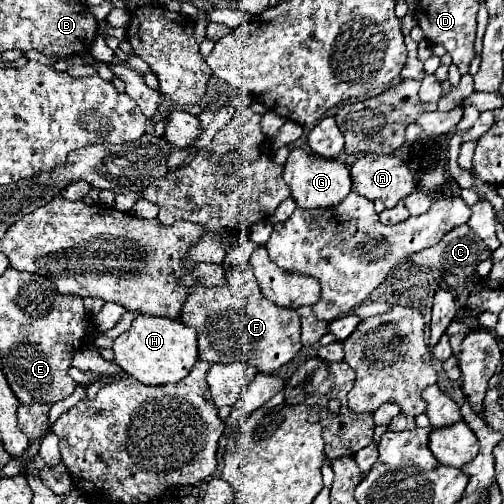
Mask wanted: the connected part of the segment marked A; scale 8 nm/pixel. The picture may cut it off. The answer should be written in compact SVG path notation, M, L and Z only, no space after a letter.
M360 155L350 175L354 191L368 199L382 199L386 207L394 207L414 189L412 173L394 155Z

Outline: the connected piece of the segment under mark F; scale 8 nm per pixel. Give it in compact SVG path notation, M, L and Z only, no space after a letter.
M248 261L226 271L226 285L192 291L186 297L180 321L198 331L198 357L208 363L240 361L256 367L260 373L272 373L292 361L302 349L300 315L274 305L260 293Z

